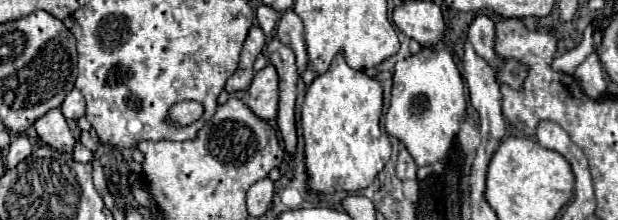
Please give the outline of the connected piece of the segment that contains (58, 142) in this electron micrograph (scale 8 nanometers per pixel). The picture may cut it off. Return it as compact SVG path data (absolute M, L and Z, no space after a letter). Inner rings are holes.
M52 109L50 113L46 113L44 117L40 117L36 123L34 123L40 139L50 145L52 149L58 149L62 153L72 153L74 151L74 145L76 145L76 139L72 137L70 129L68 129L68 123L66 119L62 117L62 111L60 109Z

